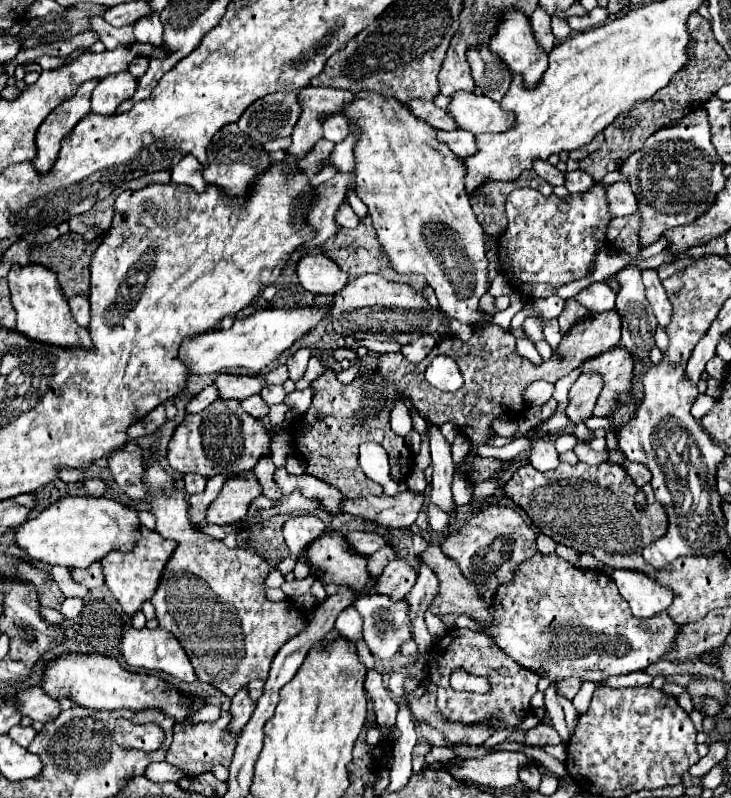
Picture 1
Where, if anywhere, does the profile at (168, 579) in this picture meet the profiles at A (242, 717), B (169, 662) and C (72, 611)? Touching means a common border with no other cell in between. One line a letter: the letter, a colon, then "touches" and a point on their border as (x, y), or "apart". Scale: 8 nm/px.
A: touches (237, 691)
B: touches (183, 649)
C: apart

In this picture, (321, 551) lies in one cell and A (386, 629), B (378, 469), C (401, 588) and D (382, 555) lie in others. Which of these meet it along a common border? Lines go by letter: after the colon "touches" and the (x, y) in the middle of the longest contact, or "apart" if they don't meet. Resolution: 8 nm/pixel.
A: touches (368, 592)
B: apart
C: touches (375, 585)
D: touches (367, 569)

